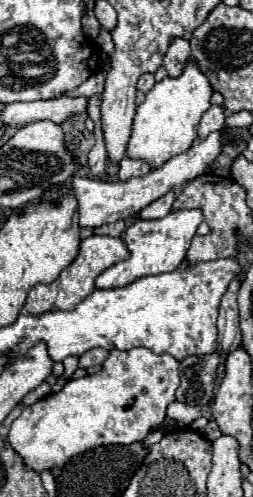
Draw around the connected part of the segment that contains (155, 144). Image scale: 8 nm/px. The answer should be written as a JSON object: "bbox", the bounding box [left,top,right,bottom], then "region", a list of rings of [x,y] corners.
{"bbox":[128,60,212,168],"region":[[[188,60],[182,76],[164,78],[146,94],[146,100],[136,110],[132,136],[128,142],[128,158],[144,160],[152,168],[160,168],[172,156],[186,152],[196,140],[200,116],[210,108],[212,88],[194,60]]]}

